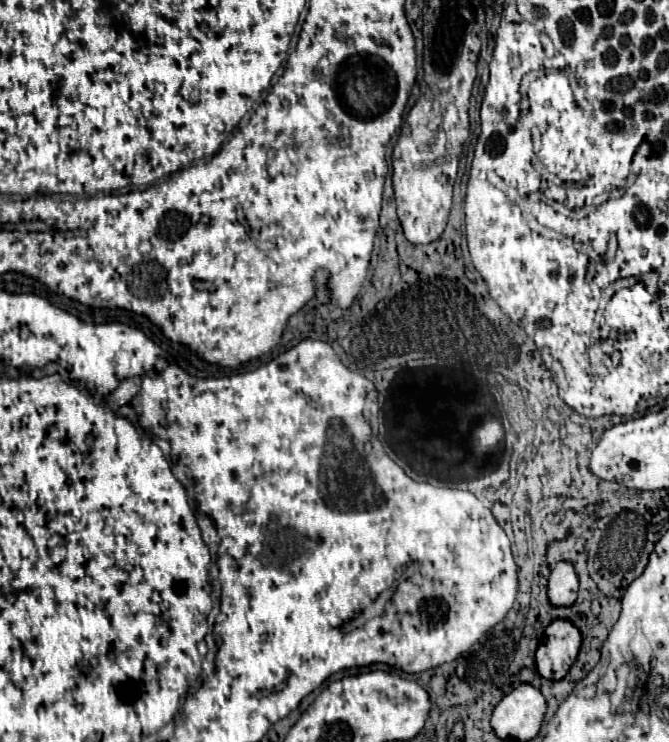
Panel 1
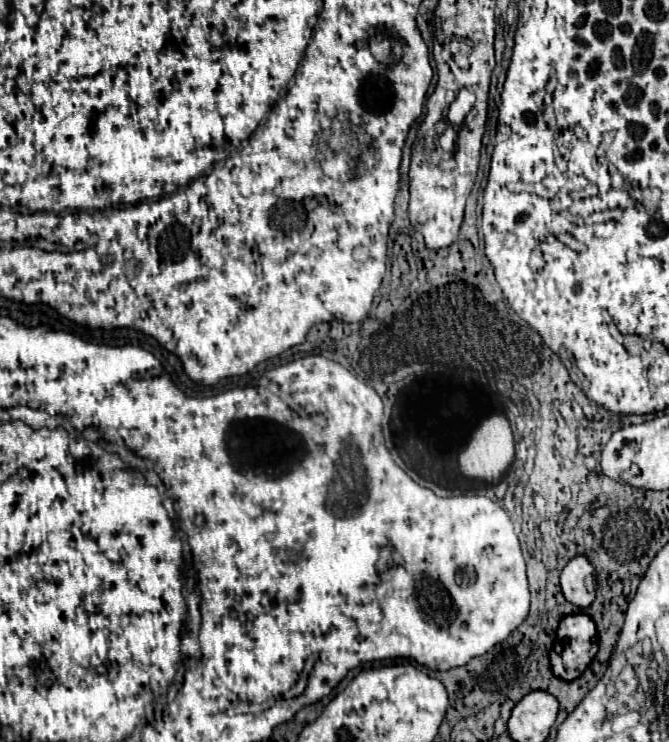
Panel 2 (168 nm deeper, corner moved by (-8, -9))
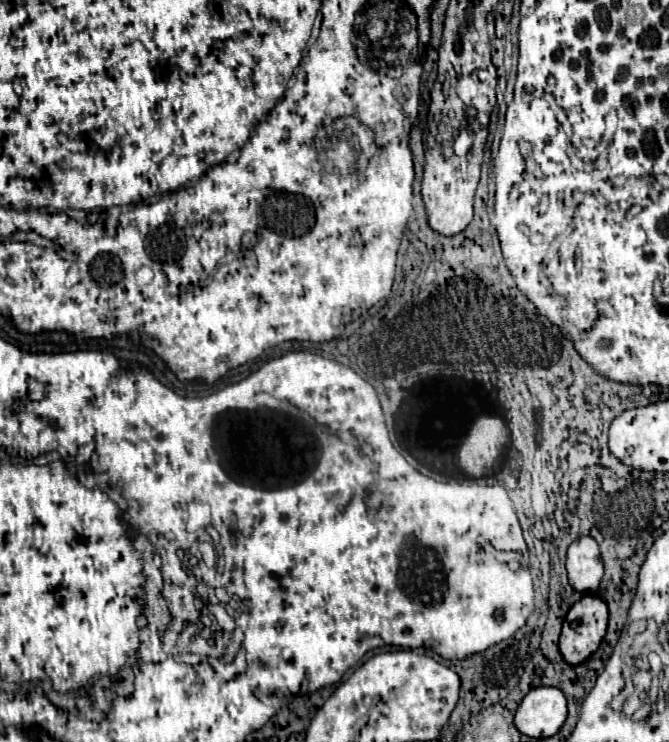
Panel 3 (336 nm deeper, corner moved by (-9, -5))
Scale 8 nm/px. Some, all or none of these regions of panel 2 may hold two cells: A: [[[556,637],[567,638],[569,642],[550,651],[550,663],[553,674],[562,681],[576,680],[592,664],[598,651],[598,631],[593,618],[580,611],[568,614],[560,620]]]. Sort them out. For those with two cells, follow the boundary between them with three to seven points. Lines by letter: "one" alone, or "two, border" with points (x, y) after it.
A: one

